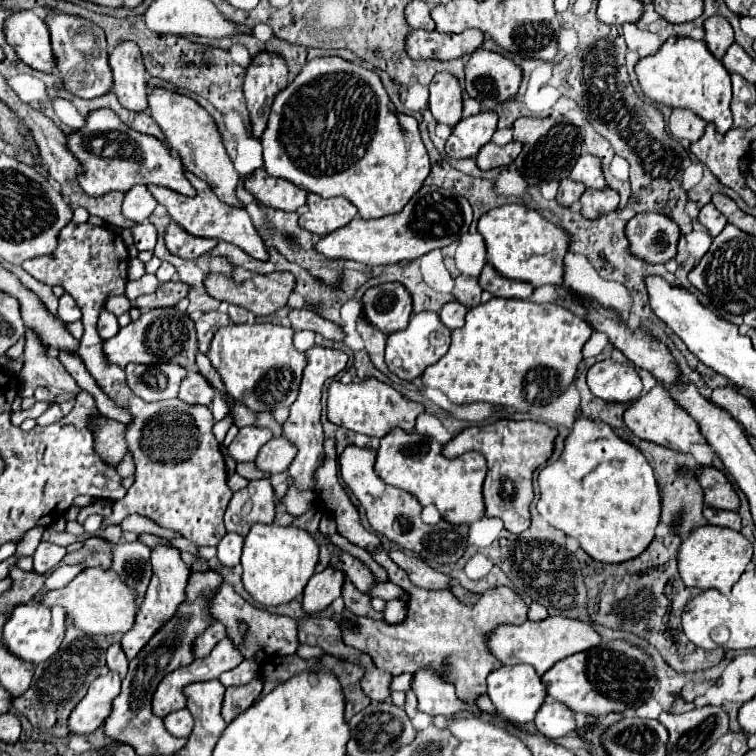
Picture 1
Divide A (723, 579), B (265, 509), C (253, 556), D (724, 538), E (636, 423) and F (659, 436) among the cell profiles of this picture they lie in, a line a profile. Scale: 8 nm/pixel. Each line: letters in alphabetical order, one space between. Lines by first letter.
A D
B
C
E F

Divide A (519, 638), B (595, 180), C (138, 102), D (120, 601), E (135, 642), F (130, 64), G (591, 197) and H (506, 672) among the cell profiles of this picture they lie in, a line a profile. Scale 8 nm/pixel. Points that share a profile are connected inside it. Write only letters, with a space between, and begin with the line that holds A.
A
B
C F
D
E
G
H

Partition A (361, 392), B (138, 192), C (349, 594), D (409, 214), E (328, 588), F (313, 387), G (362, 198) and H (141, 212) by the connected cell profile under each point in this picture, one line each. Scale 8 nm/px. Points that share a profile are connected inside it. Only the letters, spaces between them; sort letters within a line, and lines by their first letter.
A
B H
C
D
E
F
G

